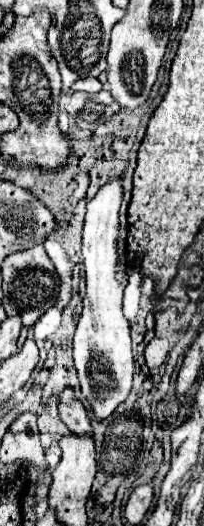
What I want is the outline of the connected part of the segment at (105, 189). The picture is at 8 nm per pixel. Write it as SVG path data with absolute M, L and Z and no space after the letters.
M113 179L99 189L87 203L87 217L83 227L83 263L87 275L87 295L83 299L83 313L73 337L73 359L81 381L81 393L89 401L97 419L109 417L131 391L133 355L129 321L123 313L125 281L117 279L119 269L119 205L123 189L121 181Z

